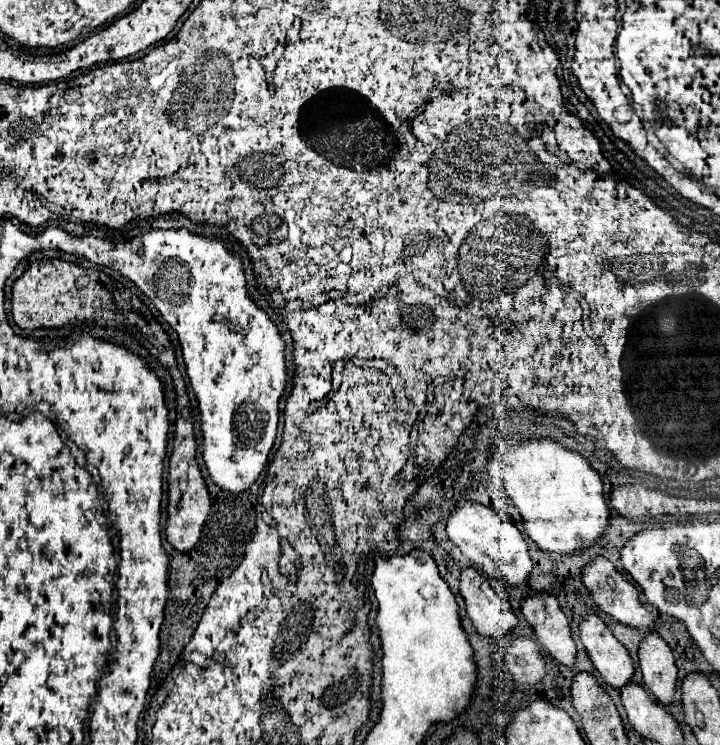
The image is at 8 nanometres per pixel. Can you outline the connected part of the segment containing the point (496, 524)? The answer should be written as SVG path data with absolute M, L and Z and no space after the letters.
M462 501L452 511L446 531L448 531L448 537L454 541L454 545L460 547L464 557L470 559L480 571L488 573L490 577L504 579L510 585L528 583L530 571L534 567L534 563L528 555L528 543L508 517L498 515L492 507L484 507L480 503L472 503L472 501Z

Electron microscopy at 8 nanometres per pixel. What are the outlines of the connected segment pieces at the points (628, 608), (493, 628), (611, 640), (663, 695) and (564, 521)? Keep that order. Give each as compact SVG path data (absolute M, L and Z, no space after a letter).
M596 557L596 561L588 567L584 567L582 571L582 577L584 577L584 585L590 589L592 593L592 599L596 601L596 605L612 615L616 621L628 625L628 627L638 627L638 629L650 629L654 631L654 615L646 611L646 607L642 605L642 601L638 599L638 591L636 587L624 579L624 575L604 557Z
M476 569L462 571L462 589L466 601L466 613L472 619L478 633L486 637L504 637L518 627L518 617L506 597L500 597L488 583L488 579Z
M586 615L580 625L580 639L606 685L622 689L632 681L634 661L628 649L612 635L598 615Z
M650 633L640 647L640 669L644 675L646 691L662 705L670 707L674 701L674 689L678 681L678 667L674 663L672 649L658 635Z
M496 439L494 457L488 461L492 485L496 489L506 489L512 503L518 507L524 529L528 537L538 545L542 551L552 553L574 553L584 551L596 543L606 531L608 519L610 519L610 507L604 497L604 483L600 475L588 465L584 457L578 453L568 451L564 445L552 439L528 439L528 441L512 441L512 439Z

